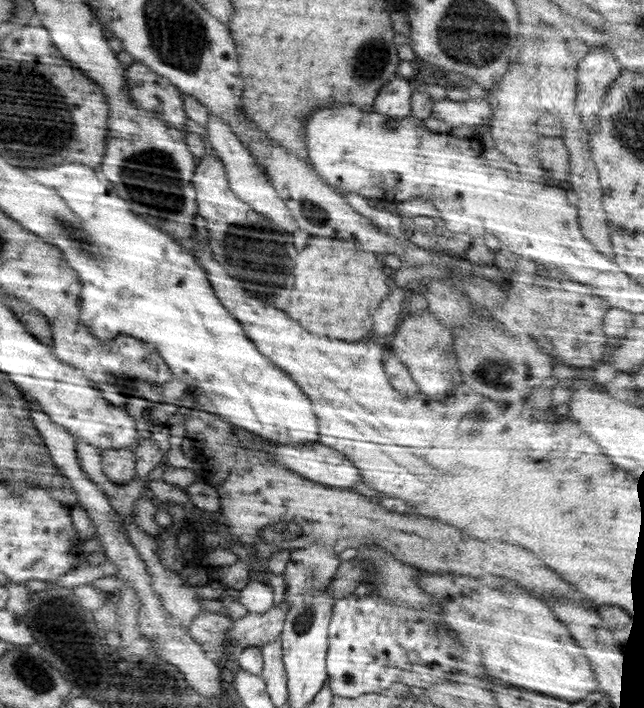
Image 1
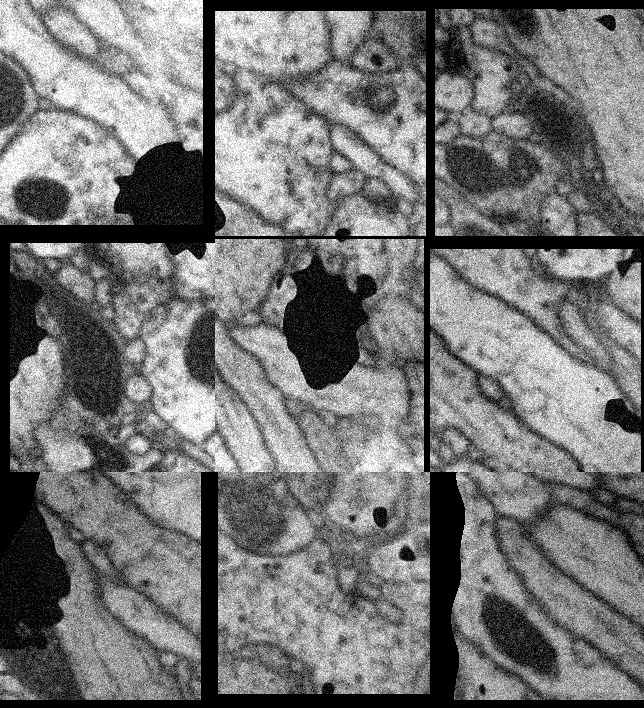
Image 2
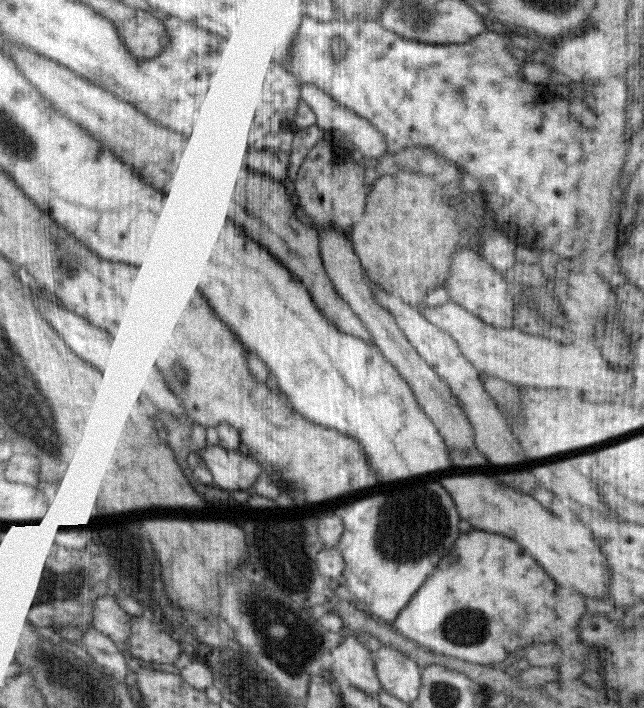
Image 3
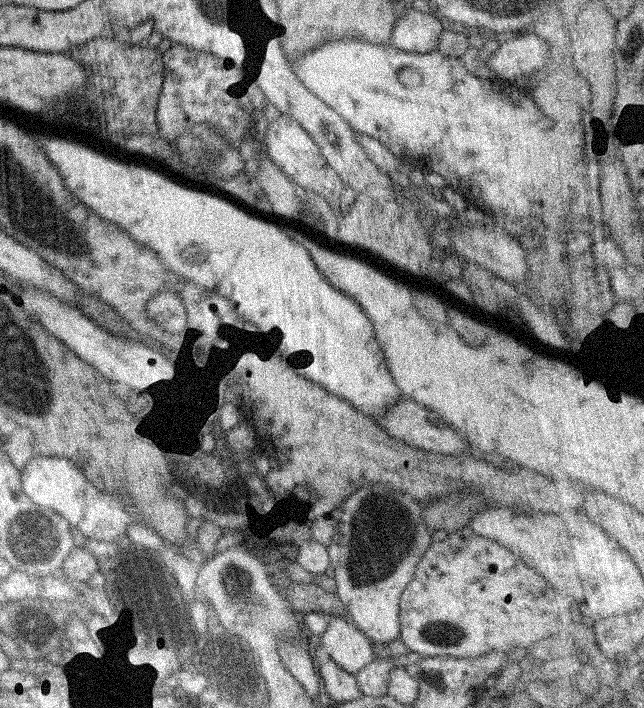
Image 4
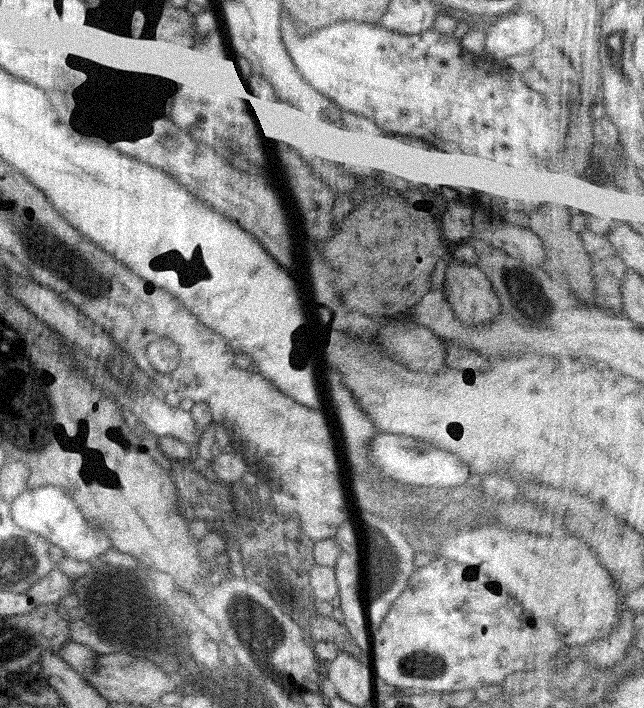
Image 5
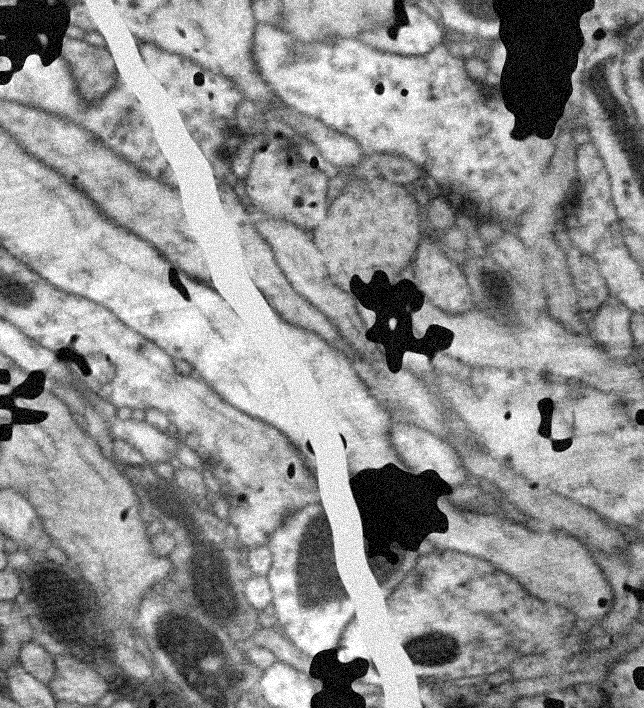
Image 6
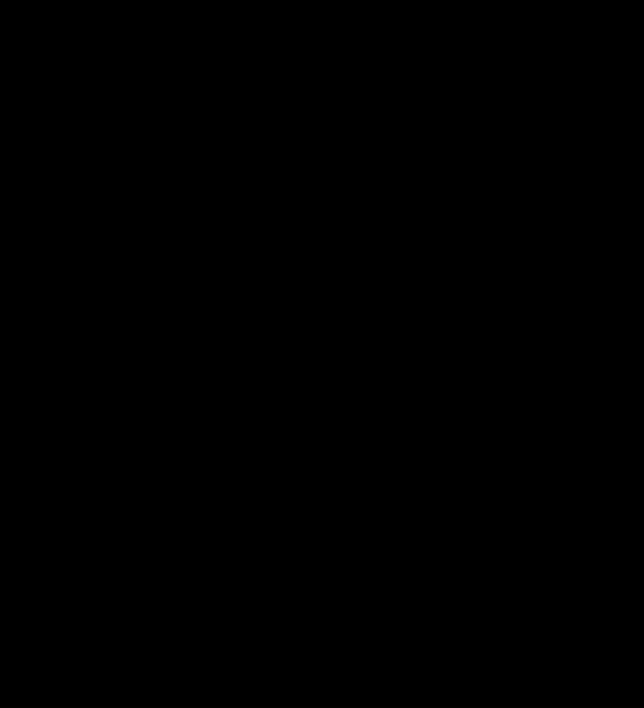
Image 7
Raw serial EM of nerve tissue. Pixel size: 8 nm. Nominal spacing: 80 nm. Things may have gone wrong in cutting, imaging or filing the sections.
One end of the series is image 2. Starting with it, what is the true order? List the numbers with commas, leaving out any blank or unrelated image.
2, 3, 6, 5, 4, 1

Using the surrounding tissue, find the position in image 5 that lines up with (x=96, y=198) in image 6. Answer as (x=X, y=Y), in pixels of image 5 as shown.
(x=183, y=188)

